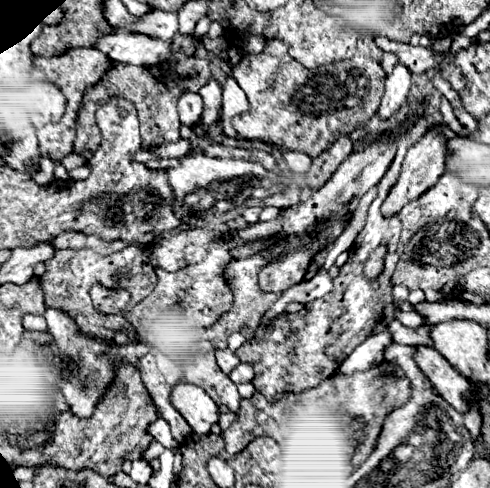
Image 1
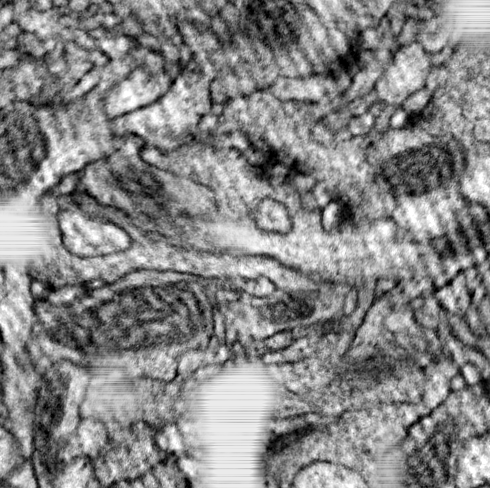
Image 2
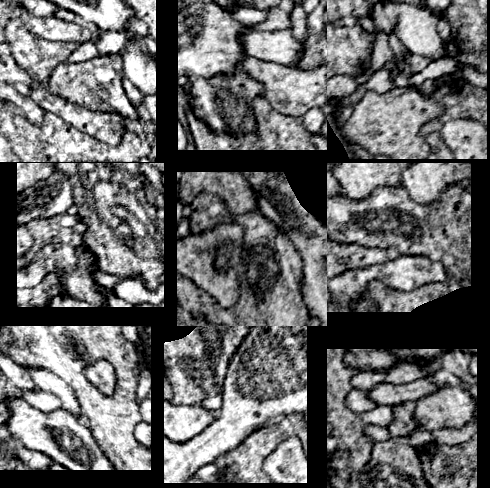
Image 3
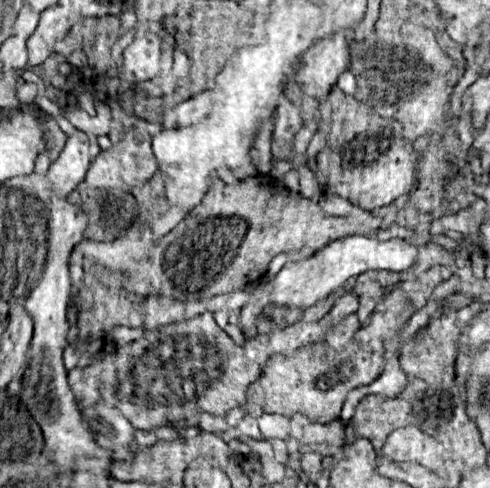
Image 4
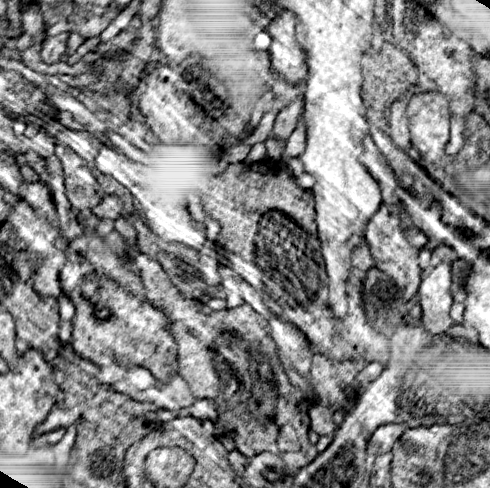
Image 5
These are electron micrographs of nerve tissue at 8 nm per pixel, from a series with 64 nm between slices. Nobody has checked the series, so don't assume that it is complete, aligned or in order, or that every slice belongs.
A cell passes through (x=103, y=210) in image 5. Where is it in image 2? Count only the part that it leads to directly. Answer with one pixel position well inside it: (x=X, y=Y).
(x=351, y=253)

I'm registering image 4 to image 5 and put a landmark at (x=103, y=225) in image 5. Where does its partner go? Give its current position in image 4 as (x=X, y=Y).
(x=366, y=316)

